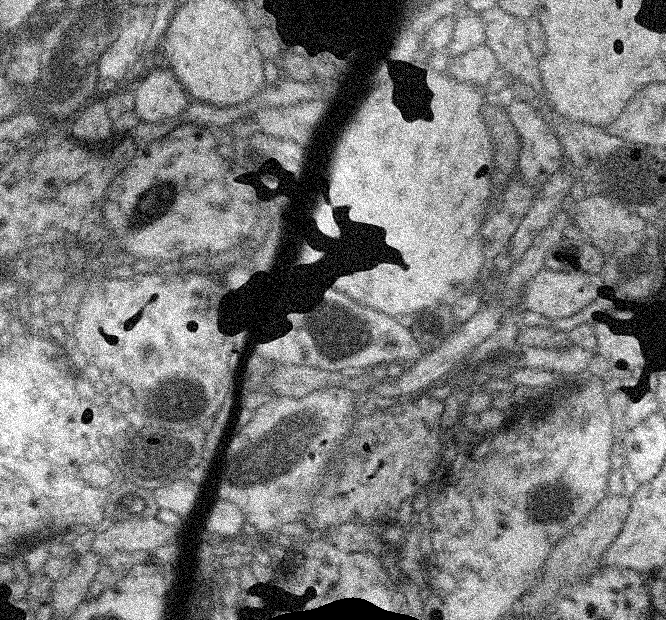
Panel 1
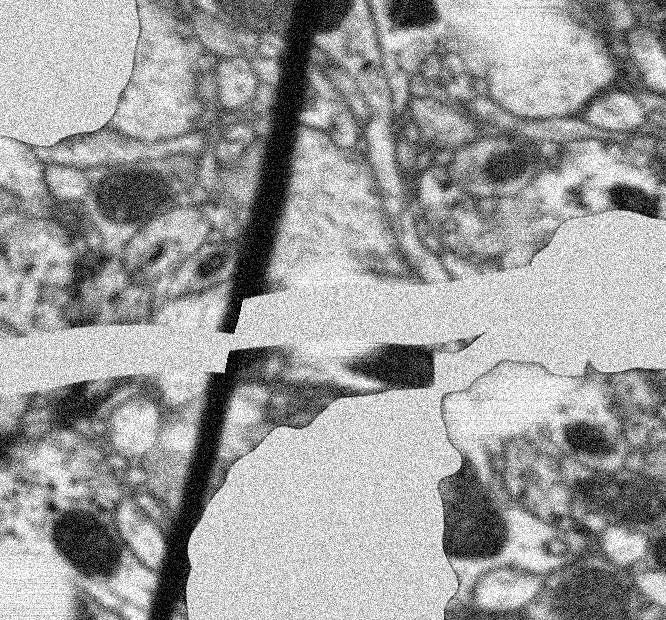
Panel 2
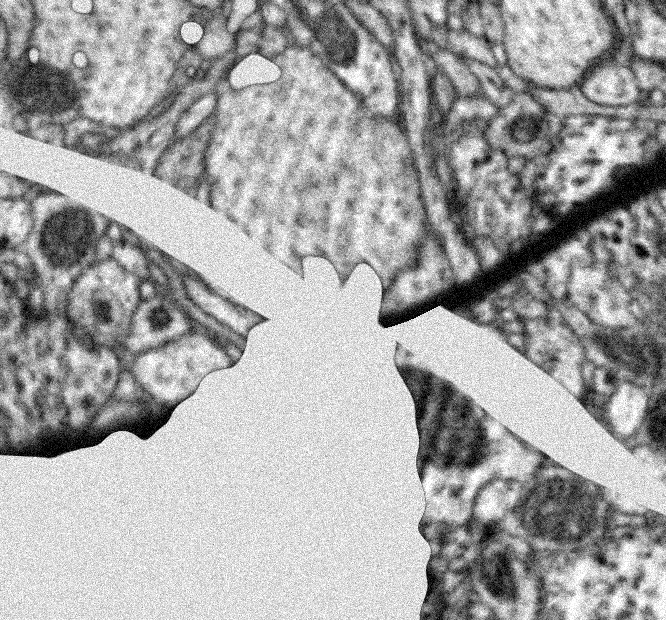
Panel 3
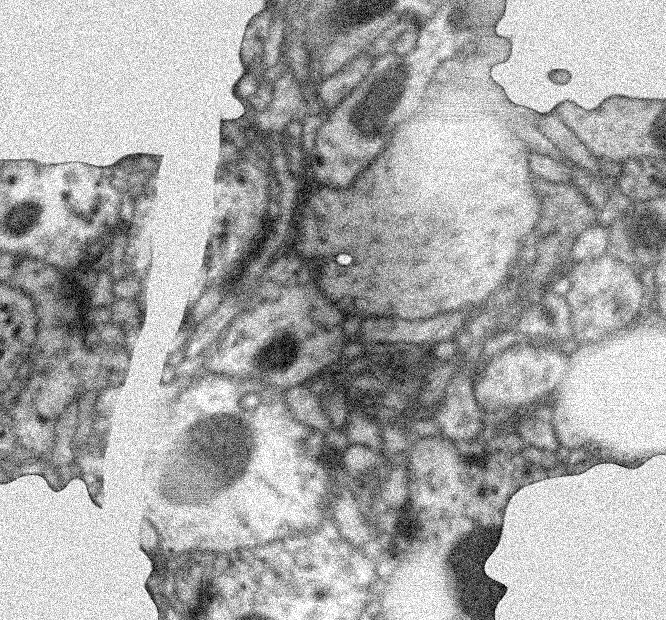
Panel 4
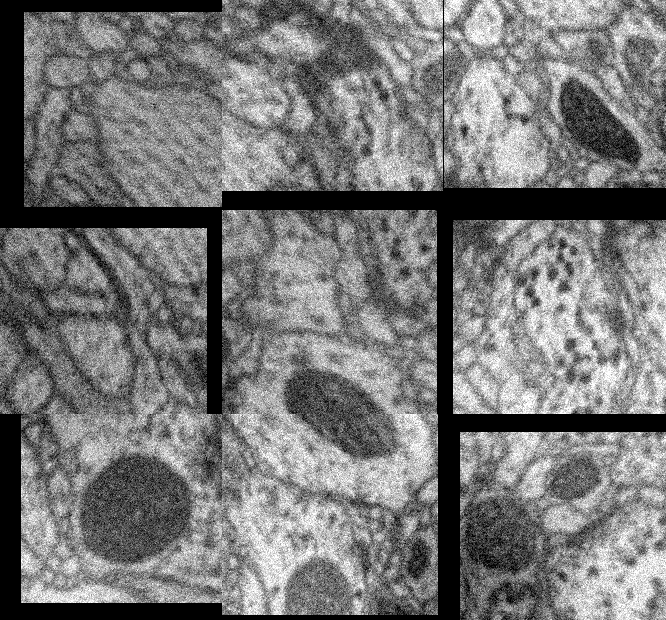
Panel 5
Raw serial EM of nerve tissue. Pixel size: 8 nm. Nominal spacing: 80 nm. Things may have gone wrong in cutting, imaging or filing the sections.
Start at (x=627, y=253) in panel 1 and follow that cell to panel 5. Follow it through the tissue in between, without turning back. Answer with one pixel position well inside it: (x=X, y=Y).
(x=34, y=250)

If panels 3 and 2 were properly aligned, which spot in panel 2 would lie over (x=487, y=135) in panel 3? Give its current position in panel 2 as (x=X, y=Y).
(x=463, y=169)

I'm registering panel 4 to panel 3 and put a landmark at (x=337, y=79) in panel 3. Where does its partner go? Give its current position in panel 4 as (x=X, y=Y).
(x=380, y=156)

